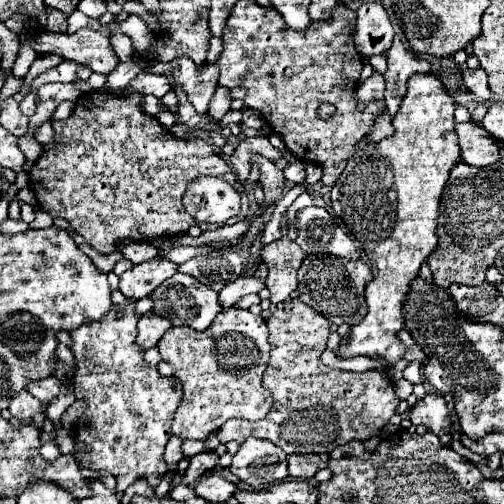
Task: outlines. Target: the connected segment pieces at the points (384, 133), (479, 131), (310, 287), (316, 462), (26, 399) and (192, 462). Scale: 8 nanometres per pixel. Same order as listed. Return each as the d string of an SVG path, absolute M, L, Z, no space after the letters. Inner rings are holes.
M383 105L381 113L375 115L375 125L373 125L373 129L369 131L367 139L369 139L371 143L375 143L375 141L381 141L381 139L385 139L385 137L391 137L393 133L395 133L395 127L393 127L393 123L391 123L391 115L387 113L387 107Z
M457 123L455 131L459 135L461 161L475 167L487 167L501 159L501 143L477 123Z
M307 255L299 269L299 299L329 319L333 325L355 325L365 313L363 289L371 281L371 269L361 259Z
M287 455L289 477L311 479L319 469L327 467L327 455Z
M27 391L27 393L19 393L19 397L13 397L11 399L11 405L9 405L9 411L15 419L19 421L29 421L33 415L37 413L45 413L43 405Z
M203 451L203 453L197 453L189 459L189 467L183 475L183 483L185 485L191 485L195 483L205 471L213 469L215 467L215 461L219 461L219 455L215 451Z

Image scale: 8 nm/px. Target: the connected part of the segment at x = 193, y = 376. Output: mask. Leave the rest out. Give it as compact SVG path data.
M245 309L221 311L207 331L195 331L181 327L171 327L157 343L161 359L173 367L173 377L183 385L183 399L173 417L173 435L181 439L205 439L209 433L219 431L219 427L233 417L247 421L259 421L267 415L271 407L269 393L261 387L263 373L269 365L269 331L261 315L253 315Z

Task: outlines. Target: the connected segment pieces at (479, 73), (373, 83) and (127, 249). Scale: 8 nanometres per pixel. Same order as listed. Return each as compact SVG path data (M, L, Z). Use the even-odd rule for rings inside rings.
M469 69L463 73L463 81L467 85L467 89L477 95L479 99L489 99L491 97L491 89L489 89L489 75L485 69Z
M373 71L373 75L367 81L361 81L357 85L357 109L365 111L369 103L385 103L383 99L383 75Z
M127 241L121 247L121 253L131 259L133 263L143 263L147 259L153 259L157 255L157 247L149 245L149 243L135 243L135 241Z

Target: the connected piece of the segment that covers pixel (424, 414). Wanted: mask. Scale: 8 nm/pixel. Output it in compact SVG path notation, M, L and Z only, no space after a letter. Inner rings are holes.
M439 393L425 395L409 411L409 419L413 425L425 425L431 433L435 433L443 447L451 447L451 441L453 441L451 421L449 421L449 411L443 395Z

